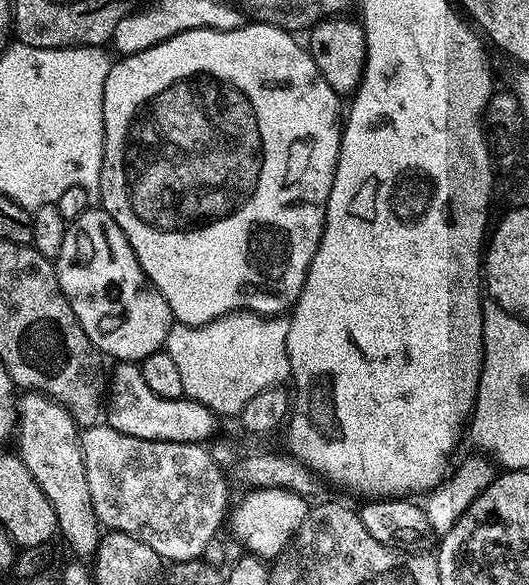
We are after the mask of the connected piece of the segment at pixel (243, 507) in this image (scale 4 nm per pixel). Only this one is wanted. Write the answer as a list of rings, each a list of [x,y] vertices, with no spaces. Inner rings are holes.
[[[253,489],[242,494],[244,497],[229,513],[231,533],[244,545],[248,554],[264,559],[274,559],[291,542],[301,523],[307,518],[308,498],[287,489]]]

